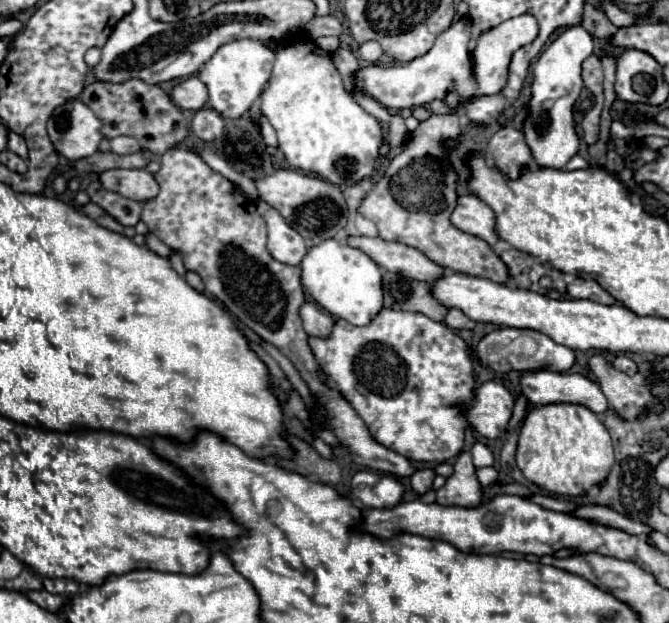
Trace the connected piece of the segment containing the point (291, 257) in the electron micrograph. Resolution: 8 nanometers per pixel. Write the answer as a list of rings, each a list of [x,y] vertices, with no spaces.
[[[259,201],[257,209],[259,209],[259,215],[267,221],[267,231],[269,231],[267,251],[279,263],[299,265],[307,253],[303,237],[295,229],[291,229],[285,223],[285,219],[273,207],[269,207],[265,201]]]

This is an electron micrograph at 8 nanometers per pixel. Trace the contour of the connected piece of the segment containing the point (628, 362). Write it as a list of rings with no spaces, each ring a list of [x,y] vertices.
[[[617,355],[615,361],[613,361],[613,367],[623,371],[623,373],[627,373],[629,377],[633,377],[637,373],[637,363],[631,357],[627,357],[627,355]]]

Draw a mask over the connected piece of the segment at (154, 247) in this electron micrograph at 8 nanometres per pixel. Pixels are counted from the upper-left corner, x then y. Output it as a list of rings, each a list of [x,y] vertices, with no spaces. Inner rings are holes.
[[[149,233],[147,237],[145,237],[145,245],[155,253],[155,255],[159,255],[159,257],[169,257],[171,255],[171,249],[165,245],[165,243],[161,243],[153,233]]]

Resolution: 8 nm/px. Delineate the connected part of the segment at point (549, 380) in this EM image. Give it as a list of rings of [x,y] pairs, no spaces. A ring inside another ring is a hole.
[[[549,369],[523,371],[519,377],[521,393],[531,405],[579,403],[601,415],[609,403],[599,385],[577,373],[555,373]]]

